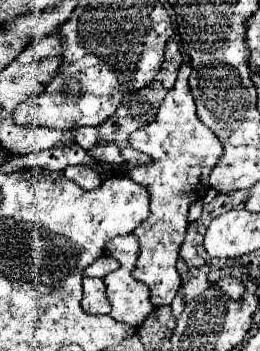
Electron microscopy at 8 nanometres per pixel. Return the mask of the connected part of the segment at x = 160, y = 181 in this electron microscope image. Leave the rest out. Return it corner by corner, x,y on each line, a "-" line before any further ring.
184,63
180,67
178,79
174,89
164,97
164,103
158,109
156,121
146,125
144,129
138,129
130,135
129,142
136,151
148,153
154,163
152,165
140,165
134,167
132,163
126,163
120,155
118,145
114,143
96,143
88,149
88,155
96,161
104,161
112,167
118,167
118,173
136,181
138,185
148,189
150,195
150,215
148,219
136,227
132,233
138,237
140,253
136,267
132,275
146,283
150,289
152,303
158,305
170,305
176,291
180,289
180,275
176,271
176,259
180,245
184,241
184,233
188,227
188,207
206,195
208,191
208,175
212,173
214,165
220,161
222,155
222,143
216,135
198,119
196,115
196,103
188,87
188,75
192,67
190,63

